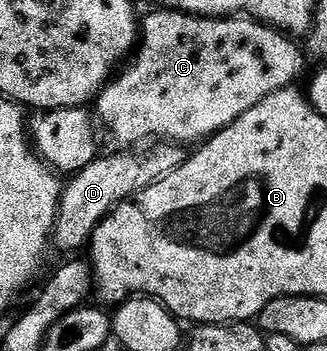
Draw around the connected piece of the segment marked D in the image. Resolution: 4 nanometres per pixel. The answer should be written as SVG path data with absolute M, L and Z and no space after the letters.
M161 142L150 148L153 148L150 152L125 150L117 154L121 156L98 155L83 170L68 177L69 184L67 180L62 187L57 217L53 223L51 244L54 249L57 247L61 252L73 252L69 254L80 253L77 251L80 248L82 251L88 245L89 237L103 222L103 218L112 214L122 202L138 196L143 190L147 190L147 186L167 178L167 174L186 162L186 149L172 142Z

